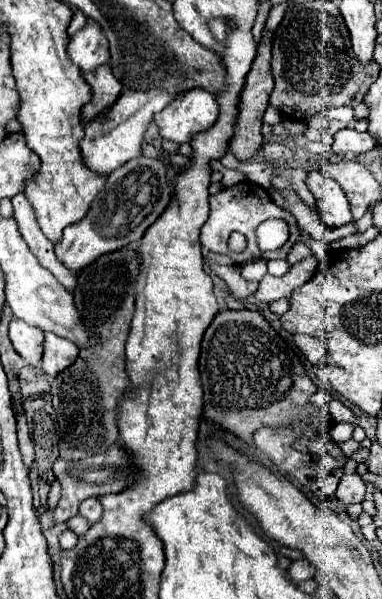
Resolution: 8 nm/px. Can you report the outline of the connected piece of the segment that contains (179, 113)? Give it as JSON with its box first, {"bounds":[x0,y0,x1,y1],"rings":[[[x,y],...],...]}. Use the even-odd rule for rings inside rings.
{"bounds":[154,88,218,144],"rings":[[[192,88],[180,96],[180,100],[172,100],[164,112],[154,116],[154,122],[160,128],[160,136],[172,140],[176,144],[188,142],[192,134],[208,130],[218,118],[218,102],[212,94],[204,92],[204,88]]]}

